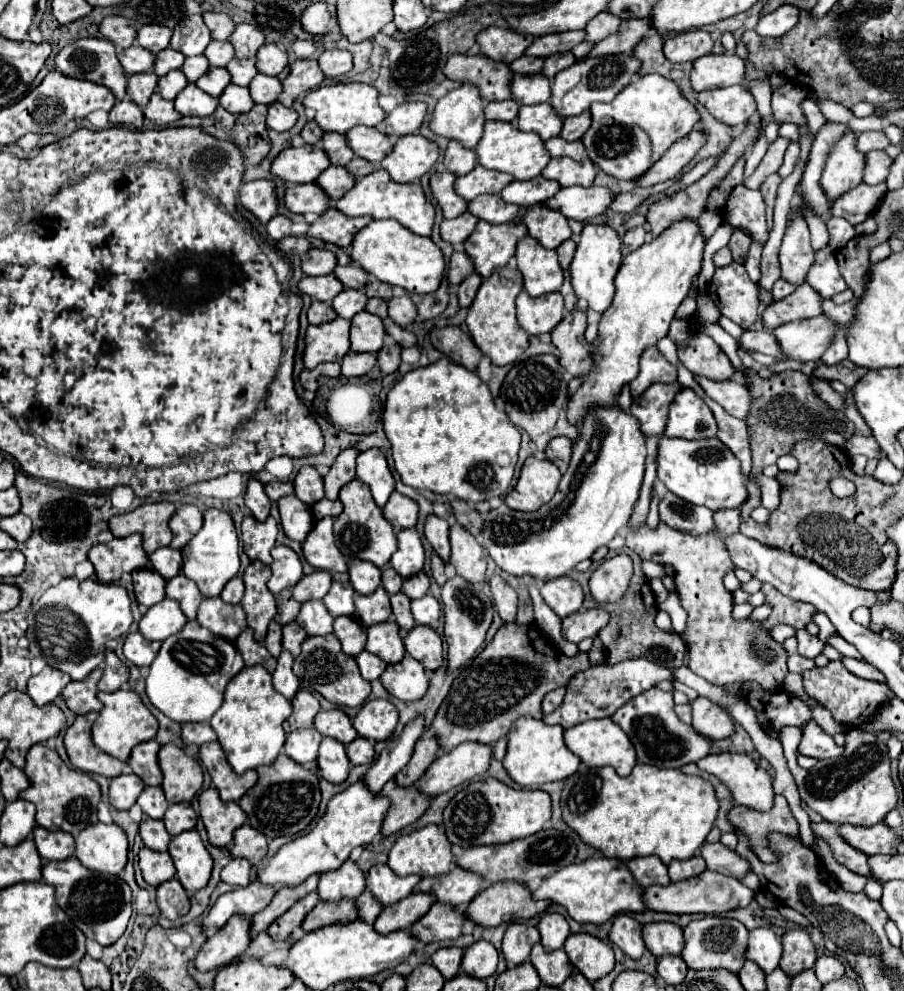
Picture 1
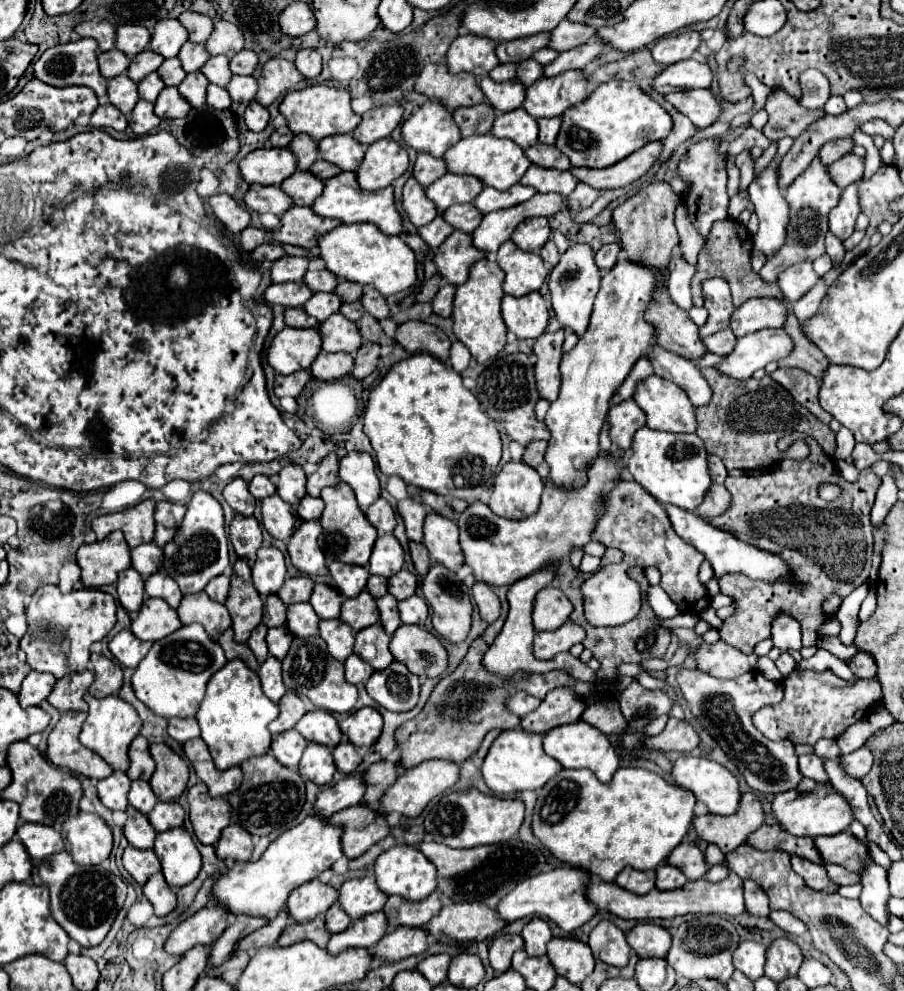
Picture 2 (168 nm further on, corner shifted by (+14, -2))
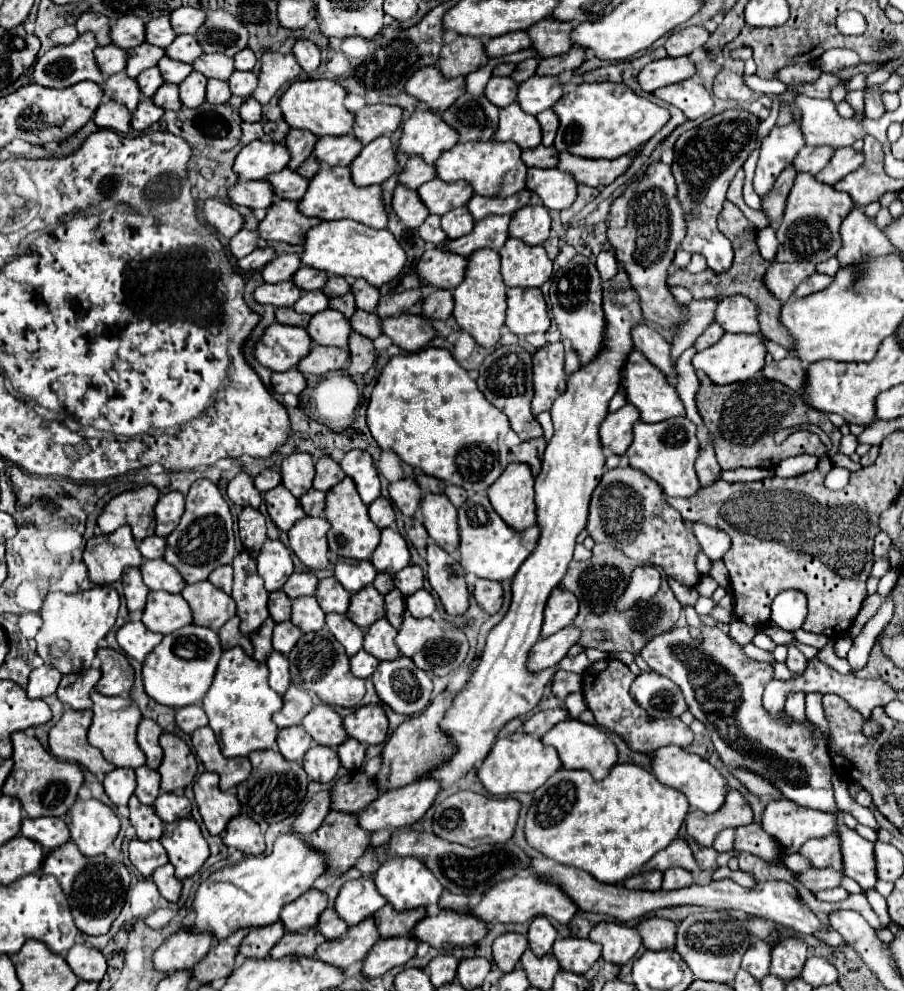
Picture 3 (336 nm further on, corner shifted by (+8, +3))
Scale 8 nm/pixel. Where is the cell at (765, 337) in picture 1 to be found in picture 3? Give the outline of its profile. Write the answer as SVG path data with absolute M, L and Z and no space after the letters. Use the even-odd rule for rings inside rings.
M710 324L710 326L696 338L696 342L694 342L694 350L704 350L704 348L716 344L716 340L722 338L722 336L724 336L722 328L718 328L718 324Z

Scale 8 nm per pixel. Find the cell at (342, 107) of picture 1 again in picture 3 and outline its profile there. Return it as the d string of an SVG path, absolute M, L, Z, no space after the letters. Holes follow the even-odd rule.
M298 80L278 100L284 120L290 128L310 130L316 138L322 136L344 136L352 132L354 114L344 108L346 90L334 80Z

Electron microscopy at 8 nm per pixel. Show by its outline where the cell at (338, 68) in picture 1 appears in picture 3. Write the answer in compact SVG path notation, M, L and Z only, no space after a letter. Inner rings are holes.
M304 38L296 40L296 44L292 48L292 54L294 54L294 58L298 60L298 64L302 66L304 72L316 72L320 62L322 62L318 46L310 40L304 40Z

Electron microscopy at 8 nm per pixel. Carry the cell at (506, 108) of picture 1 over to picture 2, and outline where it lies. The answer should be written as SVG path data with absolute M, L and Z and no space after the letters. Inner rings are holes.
M480 103L476 107L460 107L454 111L454 121L460 127L462 137L474 133L488 133L496 119L496 111L490 103Z

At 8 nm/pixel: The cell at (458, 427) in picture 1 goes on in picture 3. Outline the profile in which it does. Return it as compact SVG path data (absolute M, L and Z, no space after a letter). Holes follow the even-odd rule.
M428 346L412 354L392 356L372 388L366 422L380 448L390 448L412 468L466 490L484 492L508 466L510 450L504 444L504 436L510 430L508 416L484 398L476 382L468 378L446 348Z

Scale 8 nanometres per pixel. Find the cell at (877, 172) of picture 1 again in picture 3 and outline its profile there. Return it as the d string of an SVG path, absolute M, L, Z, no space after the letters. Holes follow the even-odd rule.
M838 148L830 158L828 166L816 174L816 180L824 184L836 184L848 172L854 172L856 168L860 168L862 160L864 160L862 152L856 152L854 148Z

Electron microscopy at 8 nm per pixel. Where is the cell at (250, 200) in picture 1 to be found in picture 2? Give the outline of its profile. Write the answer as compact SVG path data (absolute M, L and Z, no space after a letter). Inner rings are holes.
M218 193L214 197L210 197L210 205L212 211L216 213L216 217L226 225L226 229L230 229L232 233L240 233L242 229L246 229L250 225L250 211L226 193Z

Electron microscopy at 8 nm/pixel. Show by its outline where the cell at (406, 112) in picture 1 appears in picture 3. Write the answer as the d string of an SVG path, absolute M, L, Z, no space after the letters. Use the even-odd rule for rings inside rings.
M368 104L354 112L354 136L368 144L378 136L390 136L402 122L402 110L398 106Z

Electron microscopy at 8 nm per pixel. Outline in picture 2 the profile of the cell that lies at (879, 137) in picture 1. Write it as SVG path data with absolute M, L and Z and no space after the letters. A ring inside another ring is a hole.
M844 137L844 139L836 139L830 141L828 145L824 145L818 153L818 157L824 161L824 165L832 165L834 161L838 161L840 157L844 157L846 153L852 153L854 149L854 139L852 137Z

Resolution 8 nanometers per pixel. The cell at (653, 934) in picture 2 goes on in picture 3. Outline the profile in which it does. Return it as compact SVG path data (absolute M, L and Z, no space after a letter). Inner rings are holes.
M642 918L636 930L642 936L642 944L648 950L674 950L676 944L676 924L666 918Z

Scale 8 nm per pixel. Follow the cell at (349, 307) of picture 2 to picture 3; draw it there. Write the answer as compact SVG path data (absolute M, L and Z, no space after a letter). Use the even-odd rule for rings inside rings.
M344 294L344 296L336 296L336 298L330 298L330 308L336 308L338 312L342 312L346 318L350 318L356 310L356 304L354 304L354 296Z

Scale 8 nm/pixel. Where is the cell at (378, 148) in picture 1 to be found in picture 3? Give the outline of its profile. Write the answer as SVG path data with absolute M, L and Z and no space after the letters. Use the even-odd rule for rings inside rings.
M348 134L340 138L324 136L316 140L314 156L318 162L328 166L350 166L360 150L362 150L362 144L358 144L354 136L348 136Z

